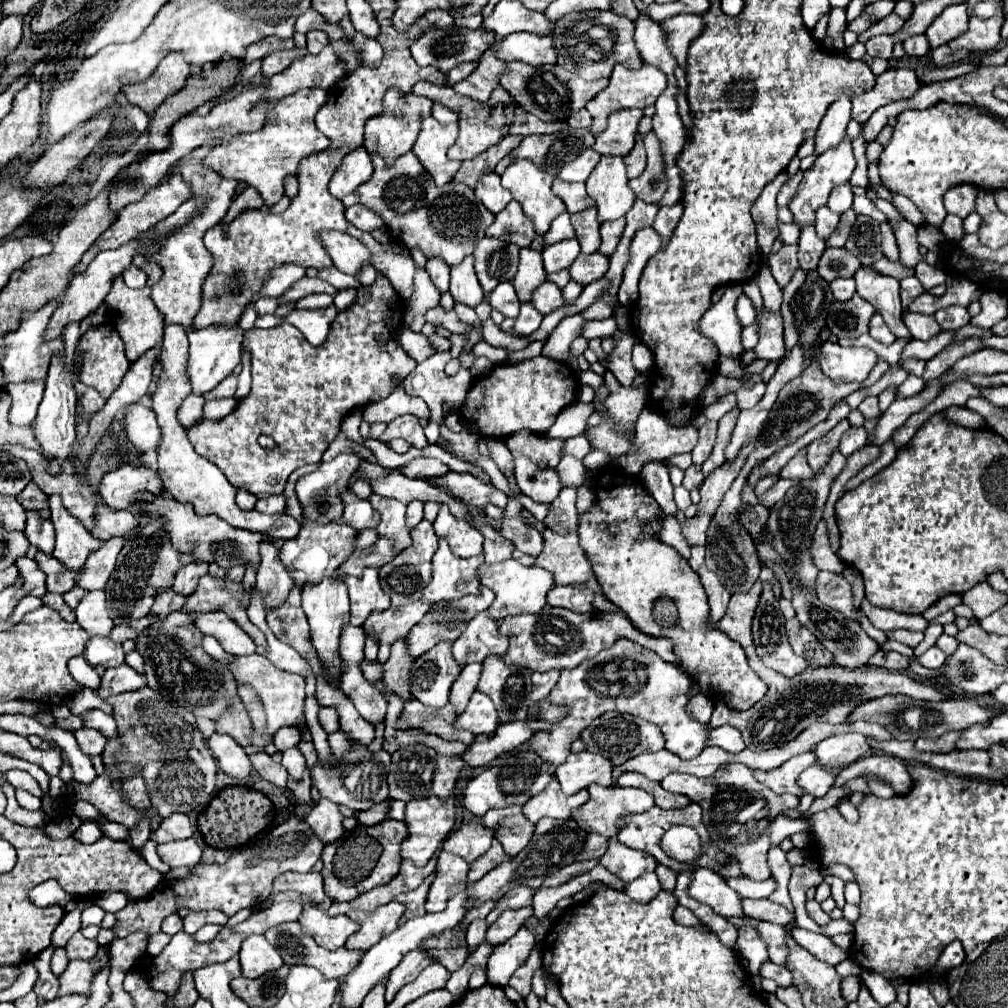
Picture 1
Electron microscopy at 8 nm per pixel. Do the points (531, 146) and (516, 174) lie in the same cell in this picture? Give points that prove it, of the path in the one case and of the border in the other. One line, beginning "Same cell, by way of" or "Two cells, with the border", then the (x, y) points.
Two cells, with the border (501, 175), (515, 161), (524, 159), (530, 160), (538, 168), (541, 168), (544, 172), (549, 172), (555, 177)

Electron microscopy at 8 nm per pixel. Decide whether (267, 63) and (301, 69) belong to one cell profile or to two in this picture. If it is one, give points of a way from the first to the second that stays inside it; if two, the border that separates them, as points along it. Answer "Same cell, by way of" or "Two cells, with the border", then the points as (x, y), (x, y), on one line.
Two cells, with the border (264, 79), (280, 74), (280, 72), (289, 68), (296, 60), (306, 56), (307, 53)

